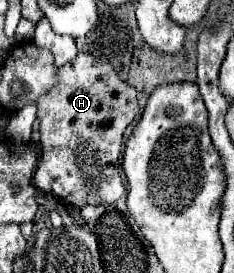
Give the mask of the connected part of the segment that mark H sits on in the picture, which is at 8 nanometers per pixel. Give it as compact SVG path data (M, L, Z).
M80 52L58 70L58 84L38 100L42 154L34 174L34 186L78 208L88 204L114 204L126 194L126 186L120 178L122 140L126 126L138 116L138 112L136 90L128 82L120 80L118 72L108 62L100 62L92 54Z

